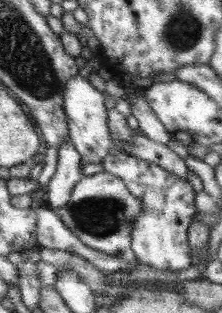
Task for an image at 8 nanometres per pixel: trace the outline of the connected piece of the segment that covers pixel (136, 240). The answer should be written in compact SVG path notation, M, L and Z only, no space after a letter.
M111 147L109 154L101 162L103 172L115 175L130 189L131 195L143 203L143 213L133 223L133 242L131 255L141 263L161 271L179 271L187 269L193 262L193 255L188 243L188 227L195 215L195 197L197 193L186 179L182 179L167 169L150 163Z

